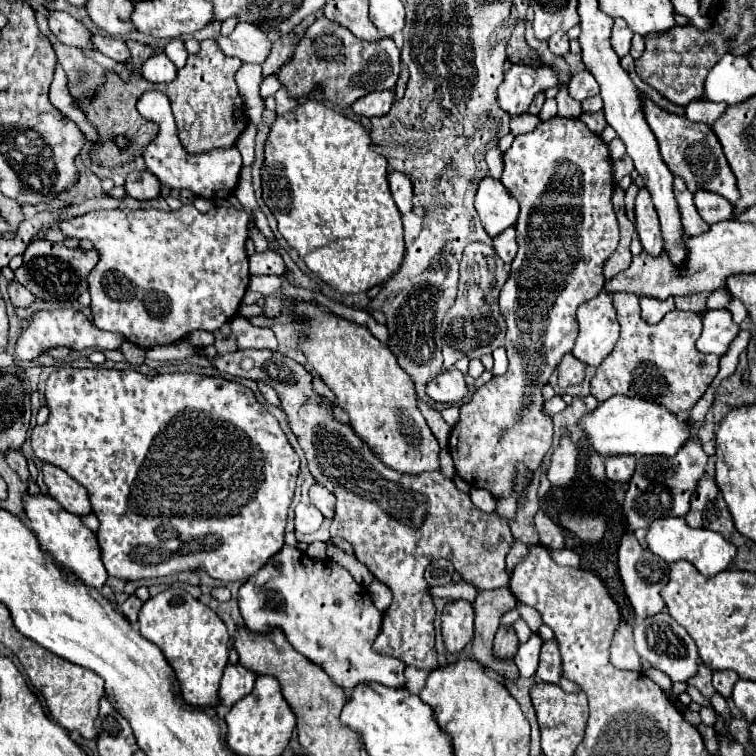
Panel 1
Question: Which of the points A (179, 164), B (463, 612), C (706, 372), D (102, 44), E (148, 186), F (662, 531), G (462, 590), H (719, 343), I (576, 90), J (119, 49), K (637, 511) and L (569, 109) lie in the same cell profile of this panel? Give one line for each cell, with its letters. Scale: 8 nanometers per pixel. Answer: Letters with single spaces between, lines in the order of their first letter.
A
B
C
D J
E
F
G
H
I
K
L

